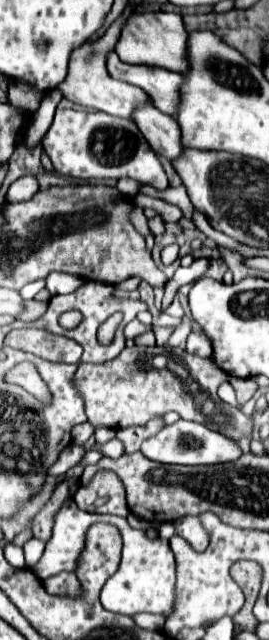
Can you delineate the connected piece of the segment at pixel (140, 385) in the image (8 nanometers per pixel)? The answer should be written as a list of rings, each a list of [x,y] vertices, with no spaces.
[[[155,345],[141,349],[125,347],[119,357],[99,365],[81,363],[73,377],[73,385],[85,403],[87,421],[93,429],[143,425],[155,415],[177,411],[183,419],[203,423],[215,431],[223,431],[223,435],[241,439],[253,431],[253,421],[237,407],[227,405],[217,397],[217,387],[225,379],[227,375],[215,369],[209,359],[189,355],[183,349]]]

